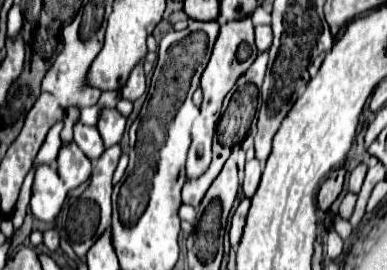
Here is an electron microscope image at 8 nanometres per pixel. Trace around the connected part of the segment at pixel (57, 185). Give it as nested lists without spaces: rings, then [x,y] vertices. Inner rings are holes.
[[[37,165],[31,203],[29,203],[33,217],[45,223],[55,223],[65,199],[67,199],[67,189],[59,179],[57,171],[49,165]]]

